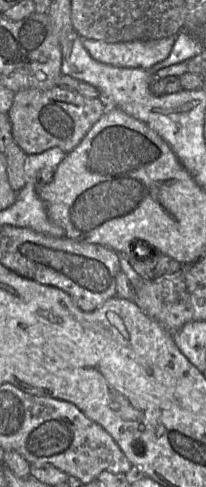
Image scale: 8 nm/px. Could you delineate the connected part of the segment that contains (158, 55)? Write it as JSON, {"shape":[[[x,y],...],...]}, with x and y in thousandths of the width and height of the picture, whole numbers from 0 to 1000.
{"shape":[[[859,70],[738,84],[563,88],[398,78],[398,90],[476,127],[558,138],[718,144],[820,115],[854,76]]]}

